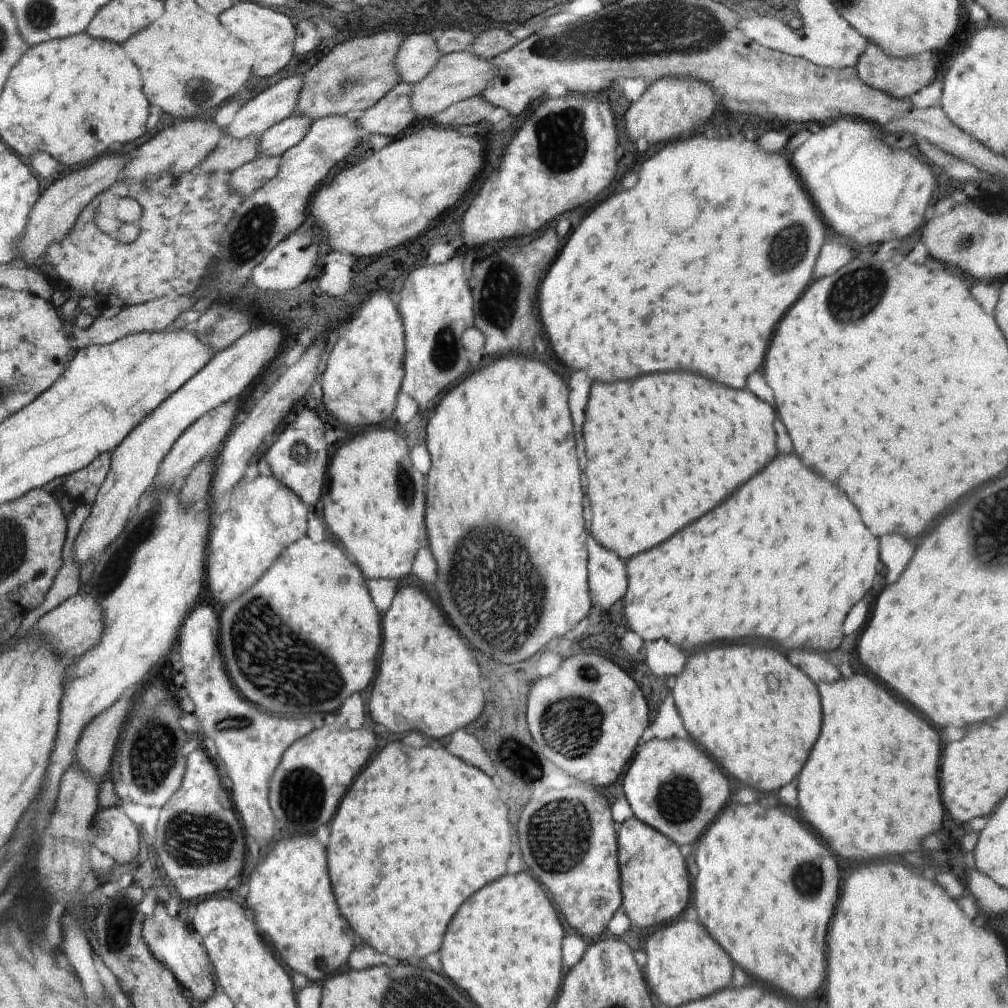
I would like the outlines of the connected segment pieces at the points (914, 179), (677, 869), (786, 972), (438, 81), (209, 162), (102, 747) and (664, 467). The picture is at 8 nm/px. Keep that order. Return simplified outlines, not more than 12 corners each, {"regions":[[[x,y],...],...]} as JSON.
{"regions":[[[839,117],[790,162],[826,225],[900,240],[934,200],[924,153]],[[634,816],[617,827],[621,907],[640,931],[690,900],[679,846]],[[728,806],[694,906],[792,1002],[826,978],[840,890],[788,807]],[[443,55],[412,88],[416,119],[481,96],[498,68]],[[258,135],[223,138],[200,164],[230,171],[261,154]],[[116,701],[81,734],[76,760],[87,775],[108,770],[132,708]],[[690,372],[592,384],[594,540],[623,561],[776,456],[776,414]]]}

